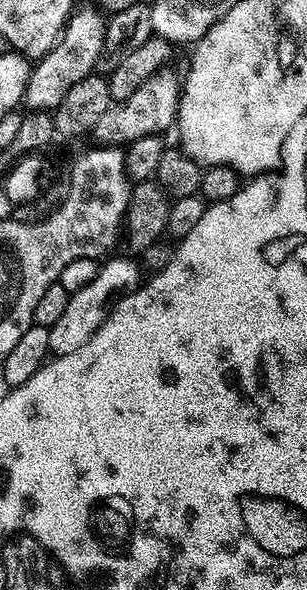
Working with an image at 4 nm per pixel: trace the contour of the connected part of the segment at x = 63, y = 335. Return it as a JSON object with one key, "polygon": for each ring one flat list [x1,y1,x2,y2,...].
{"polygon":[[129,255,114,256,100,263,93,282,88,282,87,285,81,286,81,290,71,293,61,318,57,318,57,322,53,322,53,326,49,328,52,357,73,354,73,350,85,346,85,342,89,342,89,338,93,338,95,331,106,322,108,314,115,306,115,301,120,296,127,296,130,292,138,290,141,283,140,265]]}

